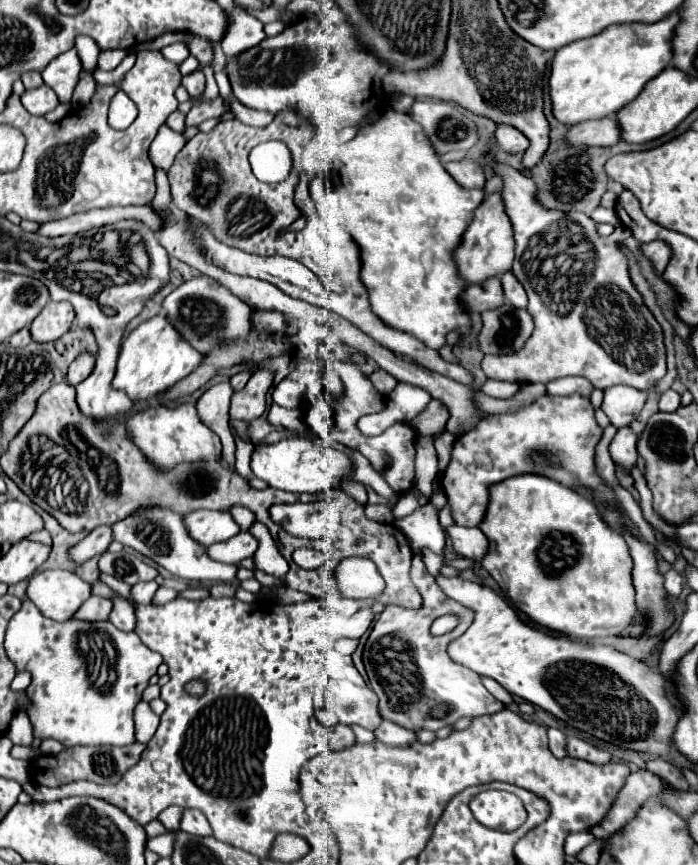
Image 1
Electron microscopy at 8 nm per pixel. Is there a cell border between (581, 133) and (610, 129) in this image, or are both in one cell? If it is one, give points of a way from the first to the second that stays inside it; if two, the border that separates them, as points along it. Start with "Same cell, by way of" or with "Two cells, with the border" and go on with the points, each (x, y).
Same cell, by way of (596, 130)

